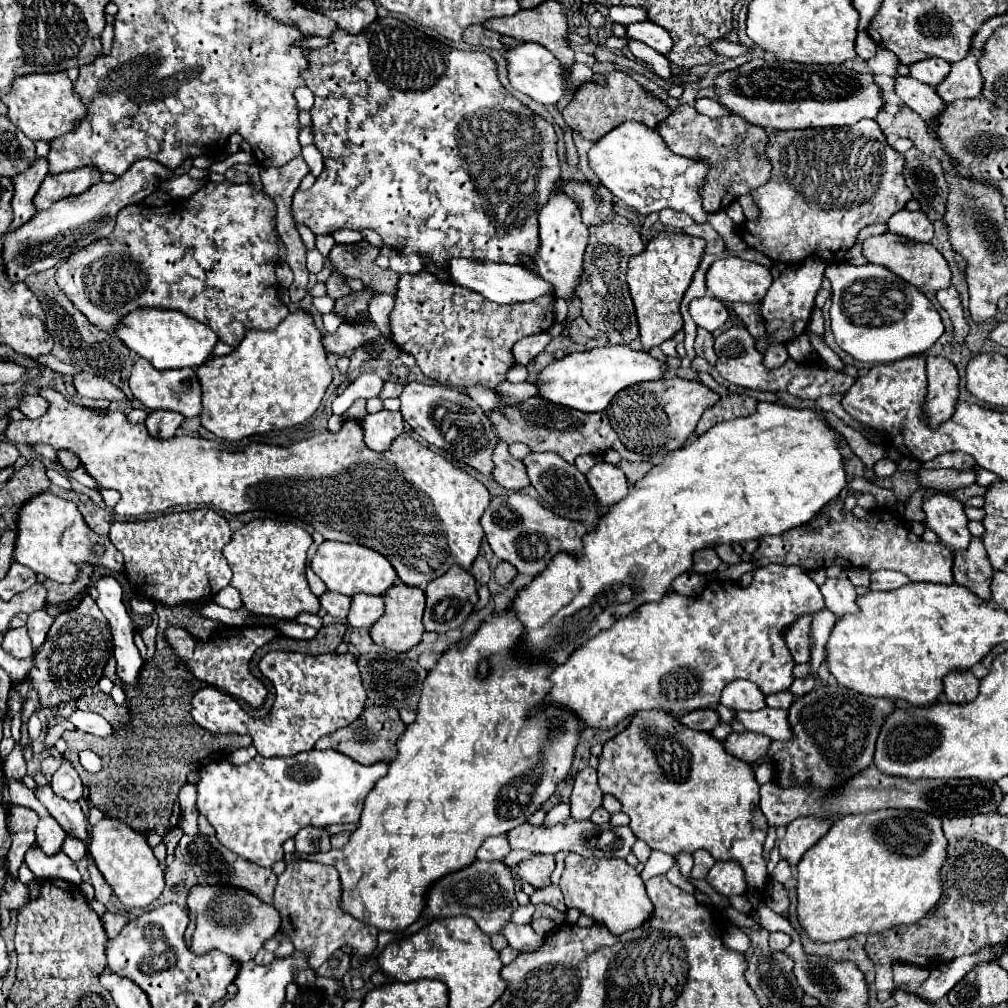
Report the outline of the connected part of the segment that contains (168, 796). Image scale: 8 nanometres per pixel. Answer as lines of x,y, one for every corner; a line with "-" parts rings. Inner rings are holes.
154,600
156,614
160,616
158,638
156,638
156,654
152,662
146,662
140,670
138,684
124,684
126,702
118,706
112,702
110,694
96,692
92,696
82,696
76,700
76,708
84,712
96,712
104,716
116,730
114,738
98,738
78,740
74,748
64,752
64,758
72,762
84,786
90,788
92,804
102,810
108,818
122,820
132,826
142,836
156,832
166,836
172,828
178,826
180,802
178,794
186,784
186,776
194,770
202,770
212,760
226,760
232,752
246,748
252,744
250,736
238,734
212,734
200,728
190,714
190,702
198,688
206,686
196,682
194,676
180,664
180,658
168,648
164,640
164,624
186,624
186,630
192,632
200,640
208,640
212,632
220,626
220,622
208,620
198,614
198,610
206,602
182,602
174,608
164,606
-
80,750
92,750
102,758
102,770
96,774
86,772
80,762

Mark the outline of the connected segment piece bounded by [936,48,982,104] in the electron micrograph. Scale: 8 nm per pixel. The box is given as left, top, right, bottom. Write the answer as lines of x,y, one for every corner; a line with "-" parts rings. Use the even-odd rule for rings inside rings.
970,50
968,56
952,64
950,74
936,86
938,96
948,104
958,98
978,98
982,90
982,76
978,70
978,58
982,50

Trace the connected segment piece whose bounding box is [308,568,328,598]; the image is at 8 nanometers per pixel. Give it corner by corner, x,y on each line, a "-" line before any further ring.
308,568
308,582
310,582
310,590
320,598
322,594
326,594
328,592
328,588
326,588
326,584

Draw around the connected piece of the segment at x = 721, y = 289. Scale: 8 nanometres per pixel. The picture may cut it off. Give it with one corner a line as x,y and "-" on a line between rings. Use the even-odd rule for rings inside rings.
738,256
716,260
706,274
708,292
722,302
760,302
772,284
770,270

